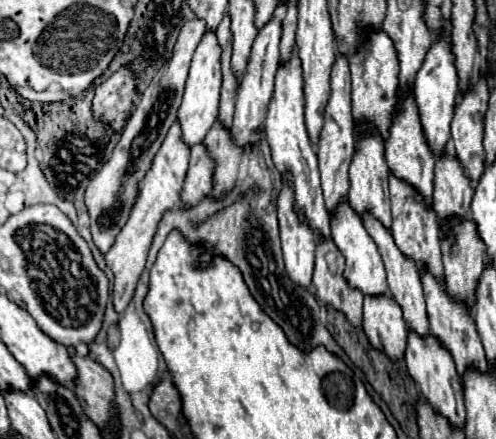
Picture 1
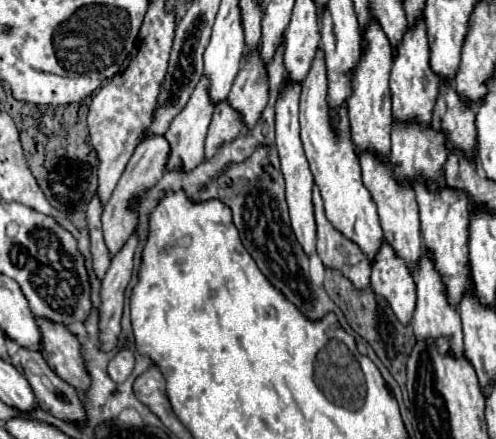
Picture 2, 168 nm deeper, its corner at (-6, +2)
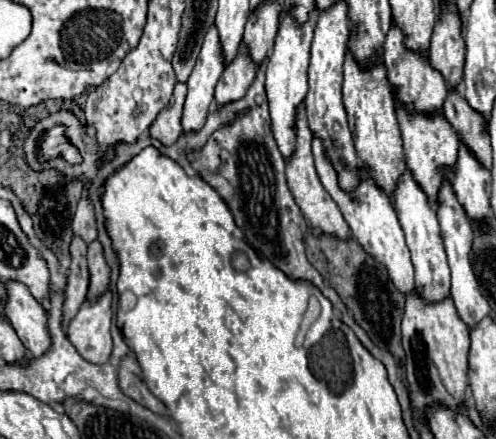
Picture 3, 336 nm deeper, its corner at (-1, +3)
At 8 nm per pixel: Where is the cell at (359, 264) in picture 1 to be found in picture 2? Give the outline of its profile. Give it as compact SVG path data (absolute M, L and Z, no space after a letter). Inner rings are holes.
M317 51L315 63L303 81L301 87L301 113L299 113L299 123L301 123L301 141L305 147L305 155L309 161L309 169L313 173L315 185L321 191L321 197L325 201L325 213L331 225L345 235L349 241L353 241L363 255L369 257L373 263L375 255L381 251L383 245L383 229L379 225L377 209L375 203L371 201L369 191L363 187L361 181L361 167L359 159L355 155L355 147L351 147L351 135L349 135L349 123L347 123L347 109L343 107L341 111L341 123L339 123L339 135L335 135L329 127L327 119L327 71L323 67L323 51Z

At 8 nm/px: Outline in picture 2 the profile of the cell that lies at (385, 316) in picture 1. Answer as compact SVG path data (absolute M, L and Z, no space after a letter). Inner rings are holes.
M383 243L379 255L373 261L371 289L383 297L401 325L409 325L415 311L415 281L407 265L391 251L389 243Z

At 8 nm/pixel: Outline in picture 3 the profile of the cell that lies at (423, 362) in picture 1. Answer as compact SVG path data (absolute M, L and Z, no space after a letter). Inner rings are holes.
M406 168L404 174L398 178L396 188L392 192L394 208L398 212L400 226L406 236L408 250L412 254L412 264L416 268L416 286L426 294L426 298L438 298L438 294L448 294L450 292L450 270L446 266L446 252L440 236L440 226L438 226L438 216L434 206L428 202L428 196L420 188L420 184L414 180L412 172Z

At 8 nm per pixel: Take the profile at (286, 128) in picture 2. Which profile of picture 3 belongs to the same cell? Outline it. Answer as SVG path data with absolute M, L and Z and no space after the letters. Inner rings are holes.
M314 4L308 22L298 24L290 12L286 10L286 16L278 28L274 48L268 56L268 68L266 68L266 94L270 102L270 116L272 116L272 130L278 142L278 148L282 150L284 158L290 158L294 150L294 114L298 104L304 100L308 90L308 62L310 62L310 42L314 34L316 20L320 16L320 8Z

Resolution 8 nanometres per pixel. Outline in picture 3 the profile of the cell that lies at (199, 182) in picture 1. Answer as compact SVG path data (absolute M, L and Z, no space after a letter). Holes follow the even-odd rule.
M240 42L238 54L230 62L230 66L224 68L218 86L216 86L216 102L226 104L230 100L238 100L246 94L248 86L252 84L256 76L256 62L250 58L250 50L244 42Z

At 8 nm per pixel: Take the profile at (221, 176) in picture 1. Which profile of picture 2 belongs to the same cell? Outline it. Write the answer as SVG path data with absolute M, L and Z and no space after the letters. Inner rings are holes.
M255 51L249 55L249 61L241 67L227 97L229 105L237 111L247 131L251 131L259 123L261 113L267 107L267 93L267 69L263 67L263 63L259 63L259 53Z

